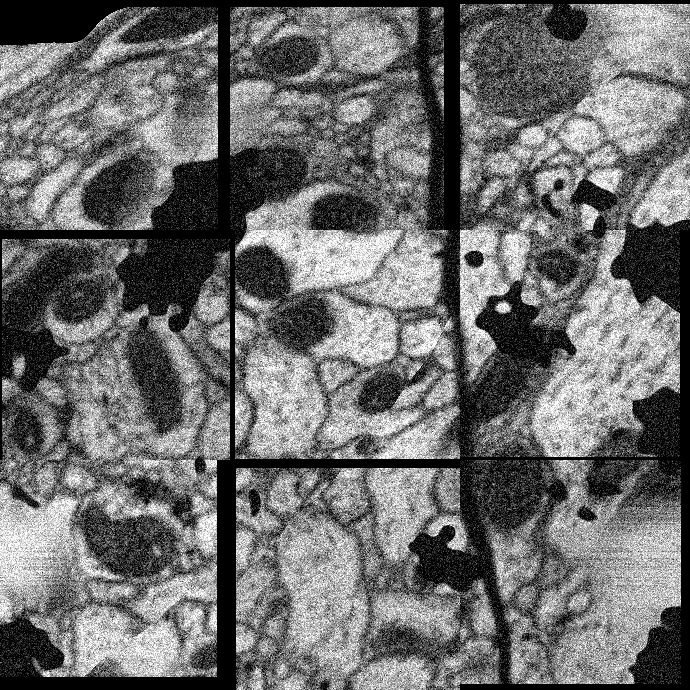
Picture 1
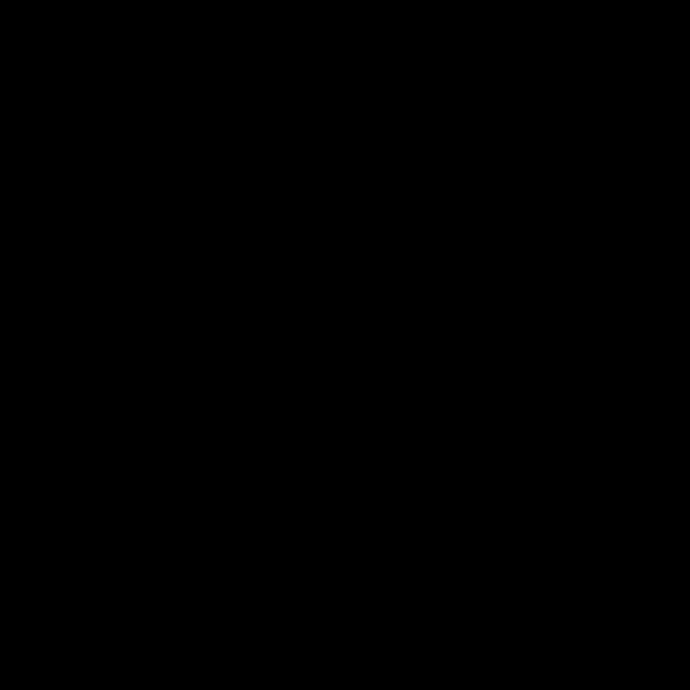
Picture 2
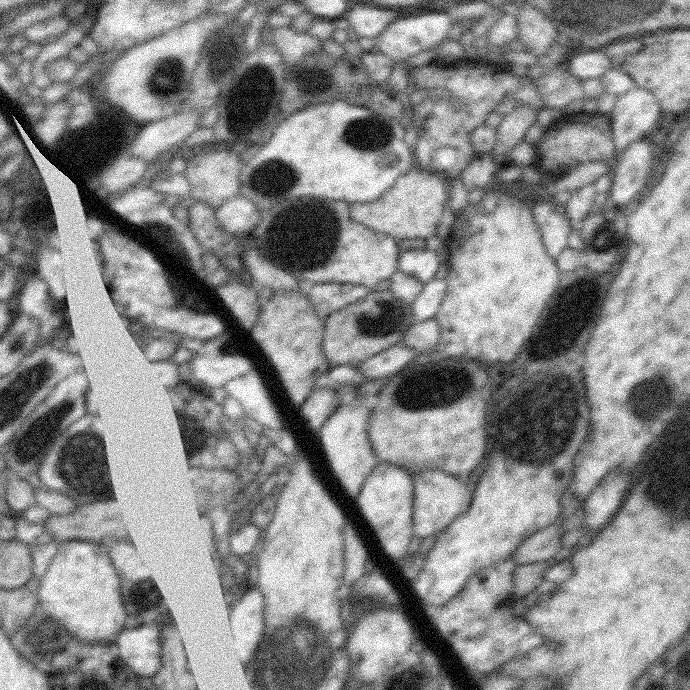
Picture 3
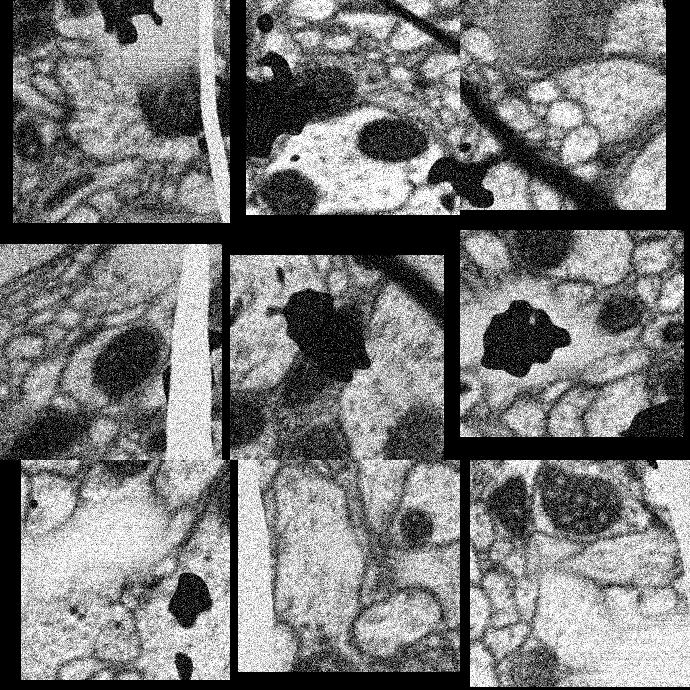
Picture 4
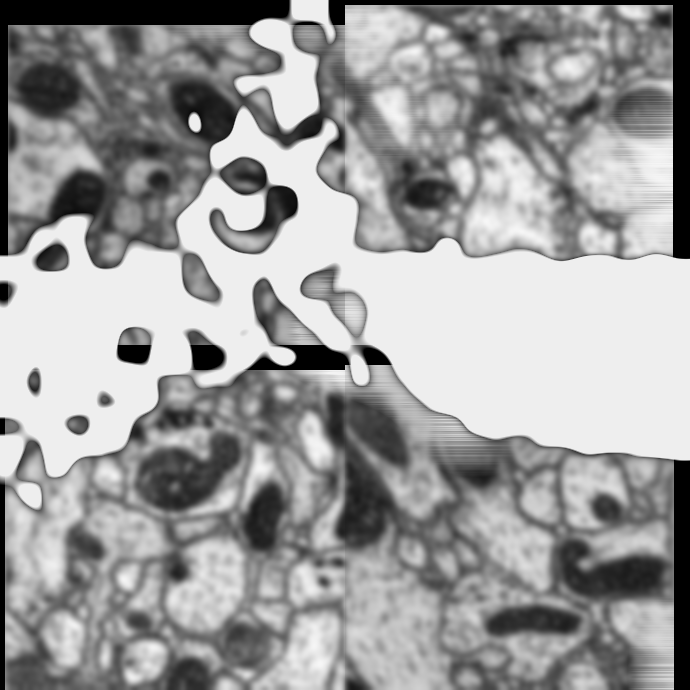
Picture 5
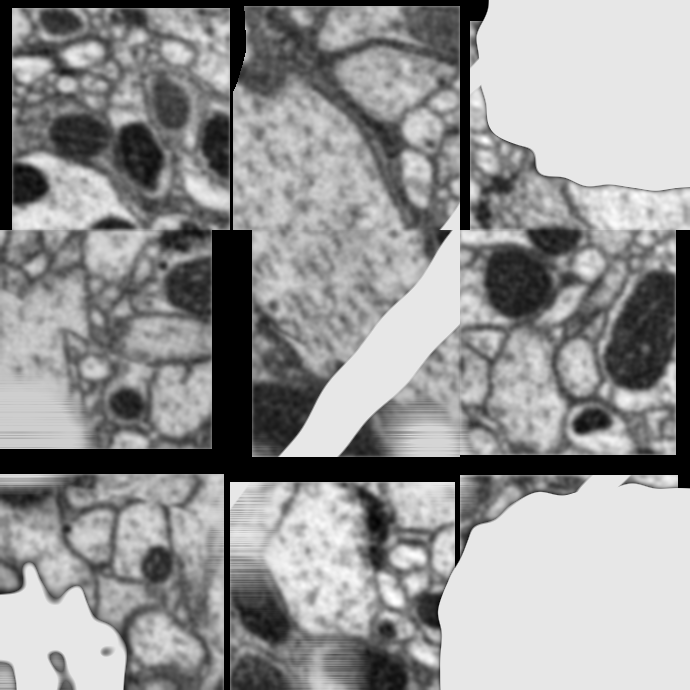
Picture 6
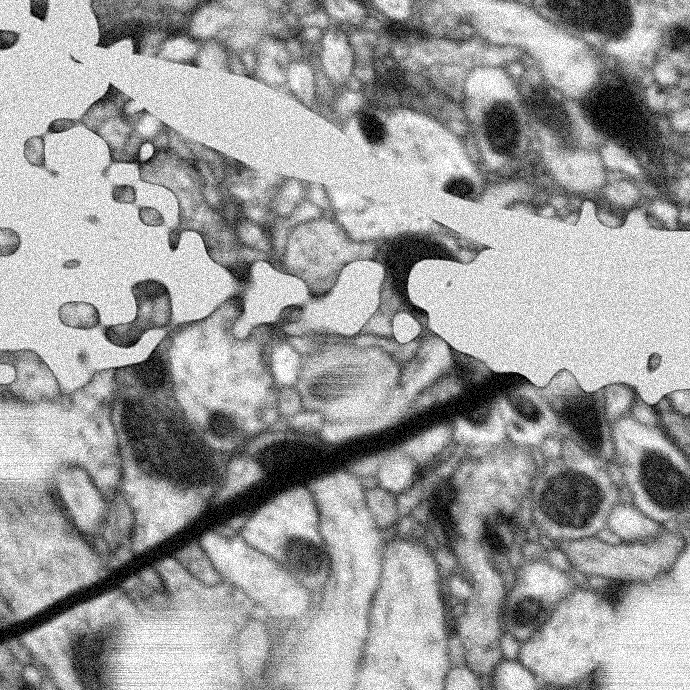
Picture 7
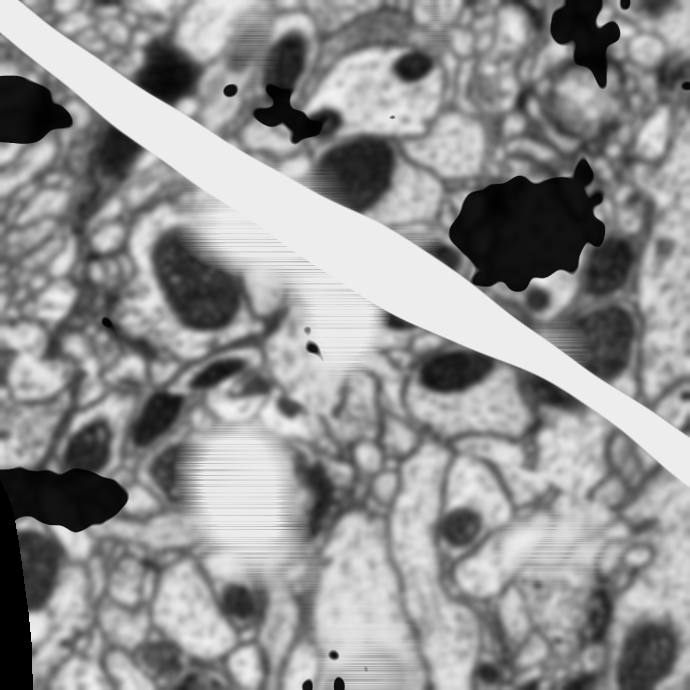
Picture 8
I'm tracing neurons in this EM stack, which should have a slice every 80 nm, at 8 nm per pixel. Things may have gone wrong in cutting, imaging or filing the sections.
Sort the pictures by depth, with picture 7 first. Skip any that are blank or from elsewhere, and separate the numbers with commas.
7, 8, 3, 6, 4, 1, 5

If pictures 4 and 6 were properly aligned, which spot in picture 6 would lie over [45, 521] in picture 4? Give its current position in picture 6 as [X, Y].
[93, 554]

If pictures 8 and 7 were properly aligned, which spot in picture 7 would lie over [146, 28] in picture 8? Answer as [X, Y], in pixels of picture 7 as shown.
[642, 66]

